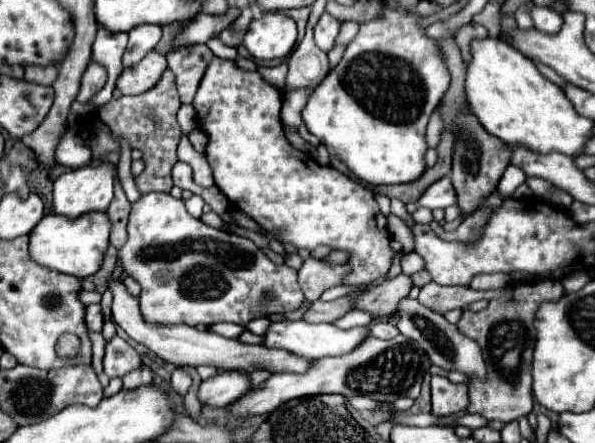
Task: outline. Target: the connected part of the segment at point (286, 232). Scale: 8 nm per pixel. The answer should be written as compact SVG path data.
M215 56L207 66L193 100L193 108L197 114L199 130L203 130L209 140L205 154L213 170L217 188L229 198L233 206L251 216L263 230L279 236L283 242L305 250L315 250L319 244L325 244L333 250L351 252L349 266L353 272L349 274L345 284L371 284L373 280L383 278L391 268L395 252L389 246L387 218L381 214L373 192L331 166L323 168L299 156L299 152L285 138L279 120L281 102L281 92L275 86L269 86L269 82L261 78L261 74L239 68L235 60L223 60Z

